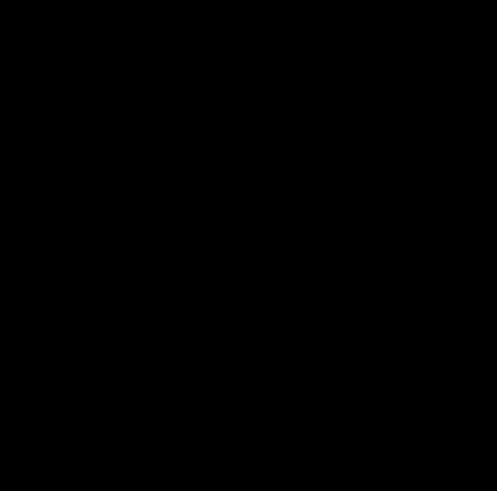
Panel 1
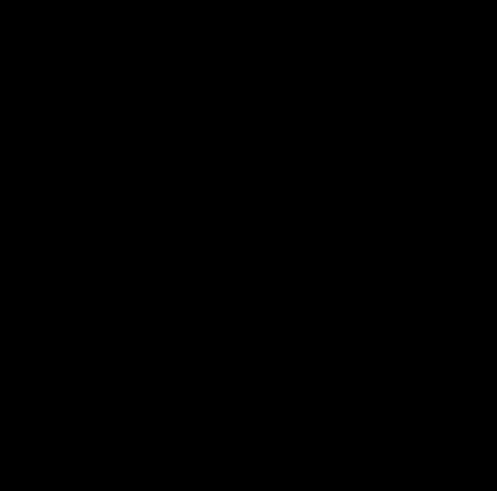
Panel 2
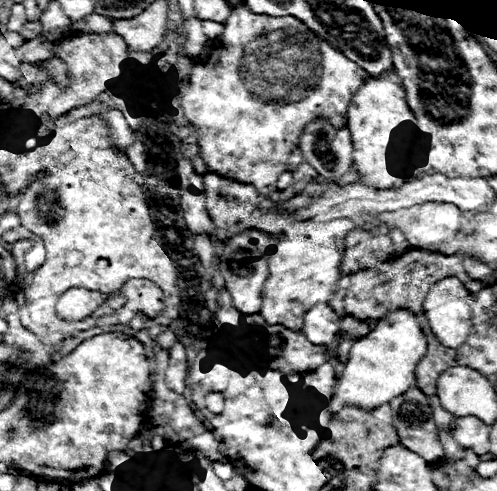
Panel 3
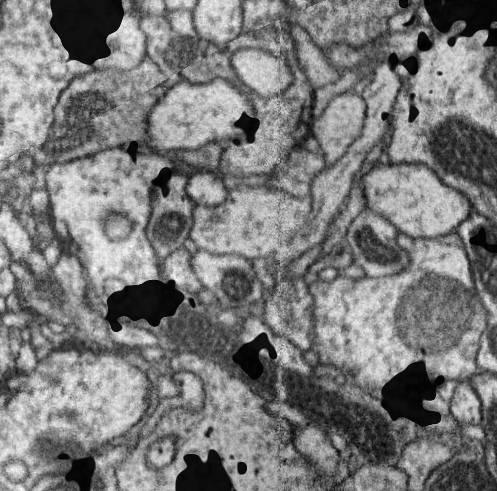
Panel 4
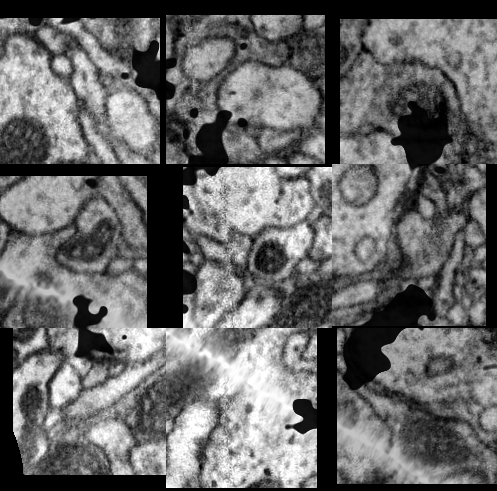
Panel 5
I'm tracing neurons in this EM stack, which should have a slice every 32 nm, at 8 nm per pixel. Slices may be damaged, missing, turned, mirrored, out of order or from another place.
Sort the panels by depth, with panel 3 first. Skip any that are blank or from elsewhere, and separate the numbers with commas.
3, 4, 5

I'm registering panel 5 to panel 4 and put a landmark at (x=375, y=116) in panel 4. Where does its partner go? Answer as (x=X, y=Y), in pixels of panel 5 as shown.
(x=99, y=115)

